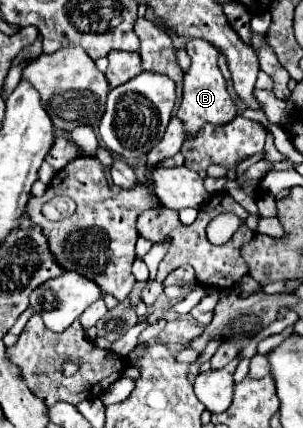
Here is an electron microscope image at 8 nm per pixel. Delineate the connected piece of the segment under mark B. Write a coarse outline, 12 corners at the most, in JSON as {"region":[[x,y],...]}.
{"region":[[187,40],[191,66],[177,116],[193,136],[237,116],[219,50]]}

